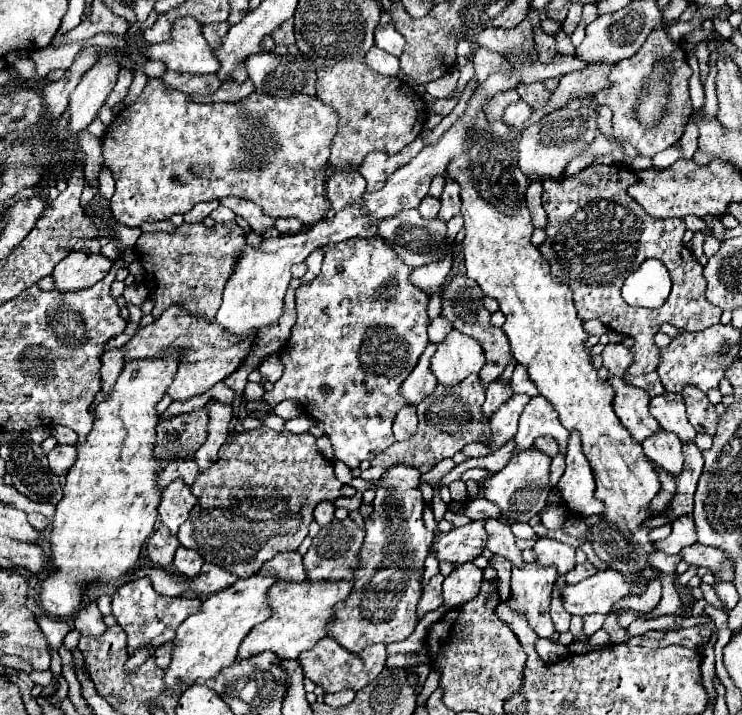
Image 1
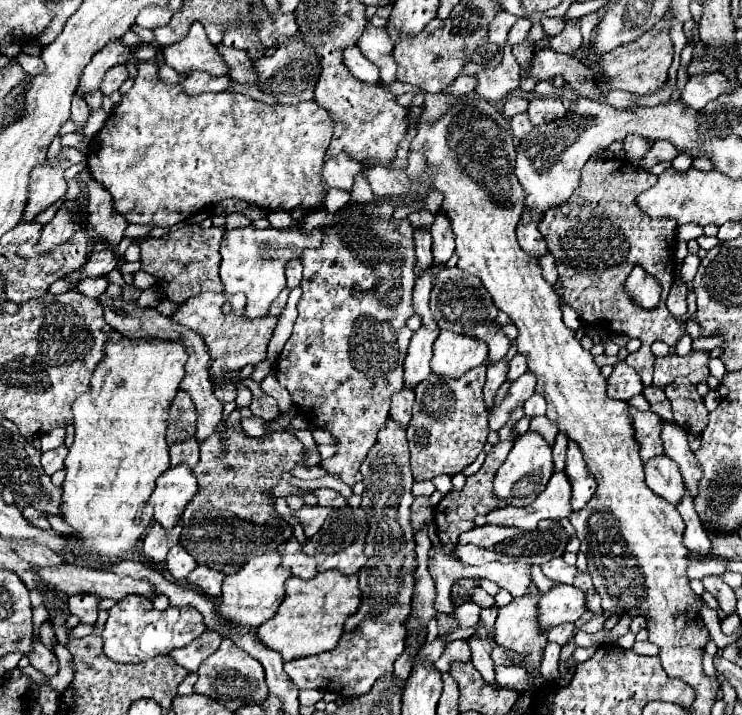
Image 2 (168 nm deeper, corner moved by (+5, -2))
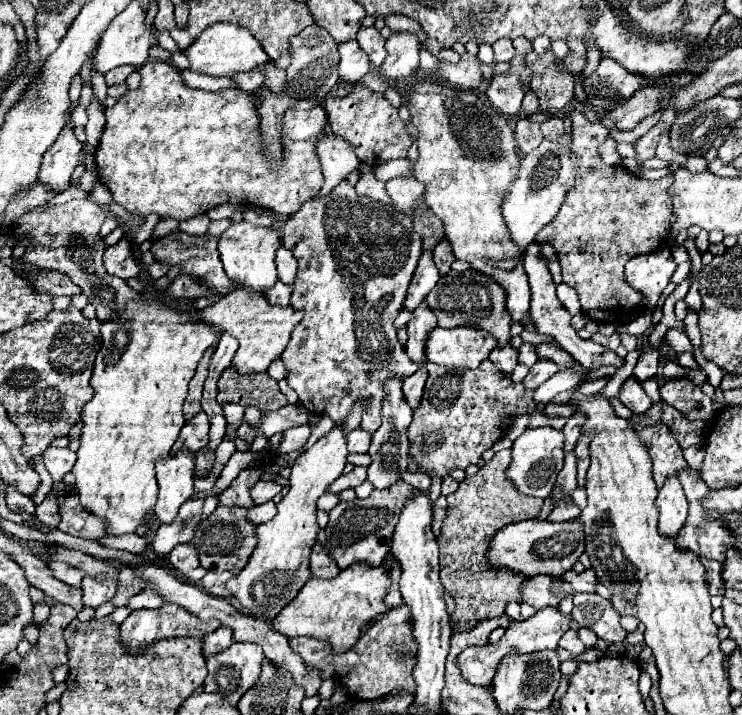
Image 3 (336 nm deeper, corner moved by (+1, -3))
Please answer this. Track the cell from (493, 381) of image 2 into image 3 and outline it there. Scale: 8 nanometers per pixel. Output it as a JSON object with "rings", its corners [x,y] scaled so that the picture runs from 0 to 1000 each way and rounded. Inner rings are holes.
{"rings":[[[671,484],[660,492],[660,506],[679,523],[690,523],[698,509],[698,490],[690,484]]]}

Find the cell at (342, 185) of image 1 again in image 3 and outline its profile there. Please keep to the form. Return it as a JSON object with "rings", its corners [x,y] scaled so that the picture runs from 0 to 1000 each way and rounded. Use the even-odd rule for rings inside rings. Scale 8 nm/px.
{"rings":[[[439,187],[426,201],[426,215],[437,238],[437,260],[426,277],[445,271],[461,252],[469,249],[469,243],[485,235],[485,224],[480,221],[477,207],[466,196],[453,193],[447,187]]]}

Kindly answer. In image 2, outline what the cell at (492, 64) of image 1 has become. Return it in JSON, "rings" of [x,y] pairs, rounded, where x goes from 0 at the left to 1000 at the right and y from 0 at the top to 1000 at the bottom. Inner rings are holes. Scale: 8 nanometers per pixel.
{"rings":[[[682,71],[682,83],[671,94],[652,94],[642,108],[642,130],[660,144],[677,141],[687,127],[701,122],[701,94],[690,71]]]}

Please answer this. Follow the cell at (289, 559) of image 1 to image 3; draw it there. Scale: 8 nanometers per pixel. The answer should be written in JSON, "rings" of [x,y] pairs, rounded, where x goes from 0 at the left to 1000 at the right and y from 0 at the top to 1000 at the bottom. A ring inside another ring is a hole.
{"rings":[[[429,758],[420,764],[418,772],[418,797],[426,808],[450,808],[458,800],[458,794],[450,789],[450,783],[445,783],[439,769]]]}

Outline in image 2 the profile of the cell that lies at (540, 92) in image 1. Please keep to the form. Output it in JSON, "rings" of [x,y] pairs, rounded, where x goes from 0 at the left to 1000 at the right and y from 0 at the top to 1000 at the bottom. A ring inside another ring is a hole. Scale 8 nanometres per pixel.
{"rings":[[[720,138],[712,150],[712,164],[717,175],[741,172],[747,166],[755,166],[763,158],[763,150],[755,138]]]}

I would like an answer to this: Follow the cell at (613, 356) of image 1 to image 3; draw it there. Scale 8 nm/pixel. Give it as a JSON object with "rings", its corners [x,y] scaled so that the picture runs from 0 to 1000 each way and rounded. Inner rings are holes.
{"rings":[[[849,526],[846,531],[841,531],[841,537],[836,540],[833,559],[836,559],[841,568],[846,568],[854,579],[865,579],[865,576],[871,576],[871,573],[879,568],[873,551],[868,548],[865,537],[863,537],[854,526]]]}

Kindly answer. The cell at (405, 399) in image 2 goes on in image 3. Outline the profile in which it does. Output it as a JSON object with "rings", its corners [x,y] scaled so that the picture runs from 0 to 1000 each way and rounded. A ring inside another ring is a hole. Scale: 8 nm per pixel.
{"rings":[[[563,515],[563,520],[558,520],[553,529],[544,531],[542,545],[544,545],[544,557],[550,562],[550,568],[558,573],[566,565],[569,557],[569,543],[574,534],[574,515]]]}

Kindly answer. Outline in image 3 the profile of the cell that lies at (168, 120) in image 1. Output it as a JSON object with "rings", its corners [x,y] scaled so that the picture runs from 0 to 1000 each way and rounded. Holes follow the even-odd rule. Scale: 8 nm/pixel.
{"rings":[[[199,84],[189,92],[189,106],[189,123],[170,129],[151,151],[143,154],[143,176],[127,213],[132,252],[146,260],[154,280],[175,299],[194,308],[202,299],[210,299],[213,305],[245,310],[267,299],[278,299],[278,294],[305,283],[348,288],[372,299],[396,299],[410,283],[420,280],[431,269],[437,246],[423,204],[434,190],[439,190],[439,157],[434,148],[423,148],[412,157],[396,151],[383,157],[377,185],[380,221],[367,229],[356,210],[350,162],[337,131],[318,123],[291,129],[251,123],[240,106],[240,95],[226,87]]]}

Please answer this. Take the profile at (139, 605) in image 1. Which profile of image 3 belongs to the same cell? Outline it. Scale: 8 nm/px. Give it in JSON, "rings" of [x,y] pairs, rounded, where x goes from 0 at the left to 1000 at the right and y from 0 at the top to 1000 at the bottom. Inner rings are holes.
{"rings":[[[221,845],[210,853],[199,853],[199,850],[189,850],[189,853],[178,853],[175,862],[162,873],[162,901],[164,906],[183,917],[191,915],[199,903],[210,901],[213,895],[221,892],[240,892],[240,890],[253,890],[253,892],[272,892],[283,884],[288,884],[296,873],[291,867],[286,870],[270,870],[261,859],[251,856],[248,850],[240,850],[237,845]]]}

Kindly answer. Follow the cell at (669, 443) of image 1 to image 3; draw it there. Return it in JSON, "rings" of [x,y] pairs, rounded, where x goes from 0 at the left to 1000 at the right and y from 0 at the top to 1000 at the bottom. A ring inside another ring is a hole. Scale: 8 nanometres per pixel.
{"rings":[[[900,666],[895,680],[887,685],[884,708],[889,716],[889,727],[887,727],[889,744],[895,750],[911,750],[927,722],[927,699],[911,666]]]}

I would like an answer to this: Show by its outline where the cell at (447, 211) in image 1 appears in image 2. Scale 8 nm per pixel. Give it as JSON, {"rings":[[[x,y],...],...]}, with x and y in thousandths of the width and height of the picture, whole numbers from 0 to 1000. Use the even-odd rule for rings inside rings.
{"rings":[[[598,298],[588,301],[588,309],[585,309],[580,326],[582,326],[582,354],[585,354],[582,371],[598,371],[612,354],[612,326],[609,326],[606,309]]]}

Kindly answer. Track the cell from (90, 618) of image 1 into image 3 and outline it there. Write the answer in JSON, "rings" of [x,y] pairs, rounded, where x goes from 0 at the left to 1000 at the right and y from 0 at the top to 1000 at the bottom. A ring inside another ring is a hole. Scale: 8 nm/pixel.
{"rings":[[[113,806],[111,811],[111,845],[119,850],[129,853],[140,842],[146,842],[154,834],[154,828],[154,817],[132,817],[129,811],[121,811],[121,806]]]}

